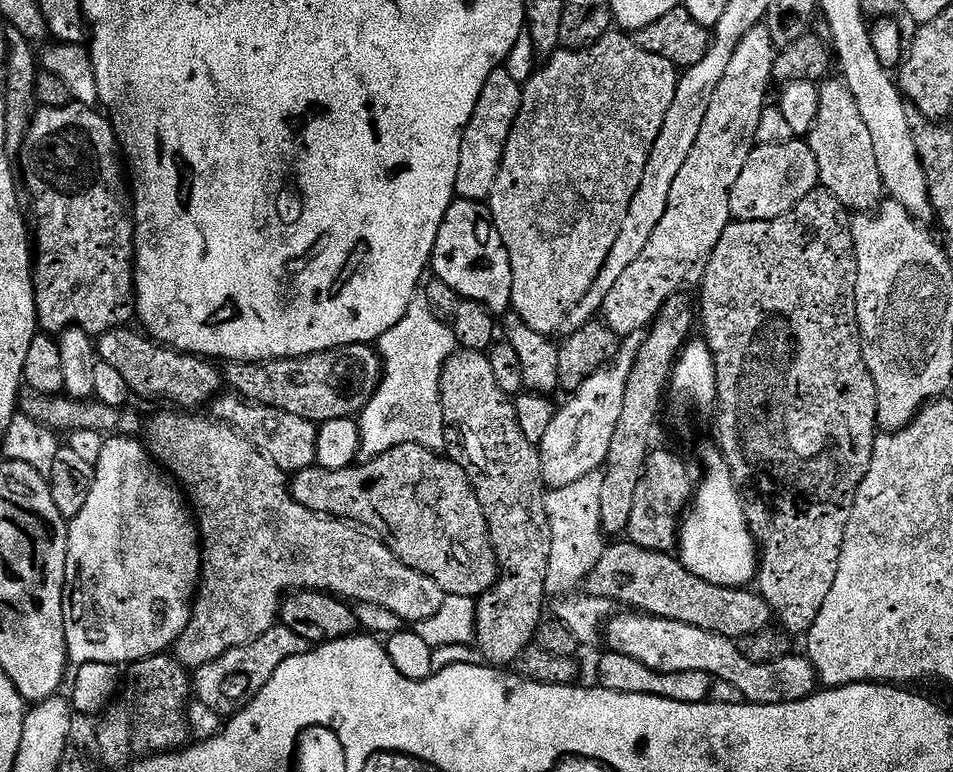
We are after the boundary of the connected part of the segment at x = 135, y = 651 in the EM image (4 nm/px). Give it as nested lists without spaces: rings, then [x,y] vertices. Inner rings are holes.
[[[109,436],[102,446],[102,458],[95,464],[94,486],[86,506],[68,525],[68,549],[66,550],[66,586],[62,605],[62,640],[68,643],[68,656],[76,666],[88,663],[110,663],[131,666],[148,656],[167,653],[183,634],[192,617],[192,605],[196,599],[202,575],[202,541],[198,535],[198,524],[190,511],[185,493],[174,483],[173,477],[152,458],[151,452],[139,439],[130,436]]]

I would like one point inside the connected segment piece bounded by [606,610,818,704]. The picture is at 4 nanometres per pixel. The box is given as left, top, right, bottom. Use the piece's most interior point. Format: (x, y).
(666, 646)

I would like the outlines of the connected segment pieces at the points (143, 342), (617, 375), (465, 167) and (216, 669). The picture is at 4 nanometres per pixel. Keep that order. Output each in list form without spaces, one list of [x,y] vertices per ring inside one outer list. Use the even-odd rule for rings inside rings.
[[[132,326],[115,328],[103,332],[98,338],[99,363],[120,371],[122,378],[126,378],[126,386],[130,386],[133,397],[145,396],[148,400],[169,400],[172,403],[169,405],[179,406],[184,410],[200,410],[203,409],[200,408],[203,404],[211,405],[225,391],[224,373],[213,361],[203,356],[190,356],[186,352],[177,352],[175,348],[169,348],[149,338],[143,331],[135,332],[134,329]]]
[[[635,332],[623,337],[620,352],[616,359],[608,367],[600,368],[593,376],[586,378],[586,382],[582,382],[579,390],[571,393],[567,397],[568,401],[557,407],[554,422],[550,422],[546,438],[542,438],[542,442],[538,446],[544,483],[549,489],[571,486],[573,482],[578,482],[578,478],[586,478],[586,474],[594,474],[603,469],[606,458],[610,454],[610,442],[614,439],[614,430],[618,427],[618,418],[622,415],[622,404],[626,398],[626,386],[632,377],[640,347],[644,344],[644,337],[644,332]]]
[[[501,66],[486,78],[486,86],[478,98],[478,106],[470,118],[462,138],[462,150],[458,158],[456,196],[462,200],[487,201],[494,190],[494,182],[500,173],[502,158],[510,130],[516,121],[524,97],[523,87],[510,78],[507,67]]]
[[[277,626],[266,630],[258,638],[254,638],[249,644],[243,644],[237,648],[226,650],[222,658],[214,658],[214,662],[206,662],[206,666],[195,669],[194,672],[194,696],[201,700],[210,710],[214,710],[221,718],[231,718],[241,712],[260,691],[274,678],[274,670],[282,666],[295,656],[301,656],[312,651],[313,644],[294,630]]]

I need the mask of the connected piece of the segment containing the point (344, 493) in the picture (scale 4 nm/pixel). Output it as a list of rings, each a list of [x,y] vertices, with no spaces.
[[[421,444],[394,446],[390,450],[383,452],[381,456],[376,456],[373,460],[357,462],[351,468],[343,468],[342,470],[326,470],[319,466],[302,469],[301,472],[295,473],[291,477],[290,491],[299,504],[306,506],[306,510],[316,512],[319,516],[335,516],[338,520],[346,520],[357,526],[363,526],[365,529],[371,530],[379,539],[383,540],[384,545],[399,560],[406,562],[406,566],[410,566],[414,570],[418,570],[422,574],[434,578],[434,582],[438,582],[438,586],[442,586],[442,590],[449,596],[471,596],[473,598],[479,598],[482,594],[490,591],[496,585],[496,580],[500,577],[500,563],[492,545],[484,507],[478,502],[478,494],[472,489],[472,483],[466,474],[466,470],[462,466],[458,466],[454,461],[449,460],[447,455],[441,454],[440,452],[432,452],[428,448],[423,448]]]

